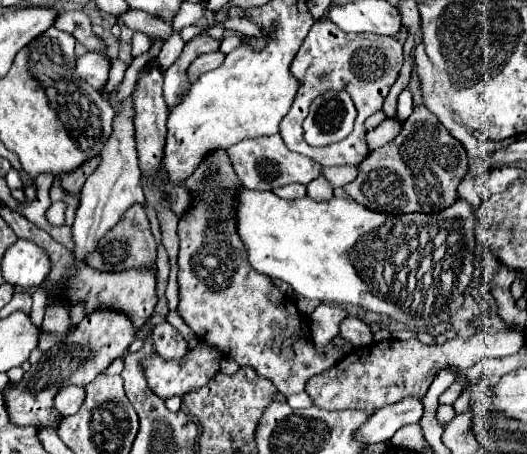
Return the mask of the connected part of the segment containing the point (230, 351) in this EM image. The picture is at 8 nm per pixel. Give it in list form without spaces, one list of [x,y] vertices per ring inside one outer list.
[[[215,149],[207,153],[197,169],[181,181],[181,185],[191,195],[191,207],[179,219],[179,313],[193,329],[193,333],[217,347],[223,355],[229,355],[239,365],[255,367],[255,371],[275,383],[275,387],[285,395],[295,395],[305,391],[307,381],[333,367],[341,353],[333,349],[333,345],[325,347],[325,357],[317,353],[313,347],[313,339],[309,333],[309,323],[297,311],[293,299],[287,299],[267,275],[261,275],[253,269],[247,259],[247,249],[237,233],[237,195],[241,191],[241,181],[233,169],[233,163],[225,149]]]

